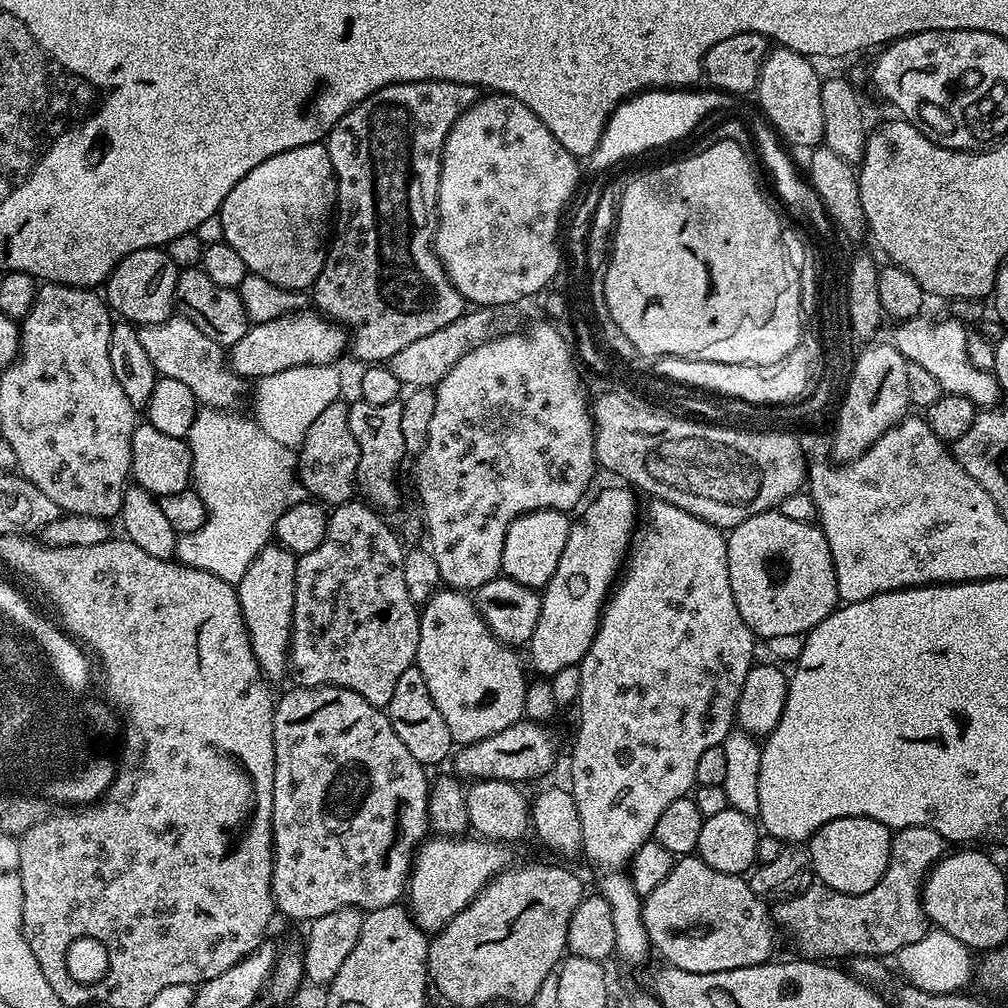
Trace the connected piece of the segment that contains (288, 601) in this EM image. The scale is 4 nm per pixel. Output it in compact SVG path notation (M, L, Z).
M268 542L260 549L254 562L250 562L240 583L235 585L252 652L260 664L260 671L269 677L278 675L284 664L286 668L292 610L296 601L296 561L297 557L289 549L279 543Z

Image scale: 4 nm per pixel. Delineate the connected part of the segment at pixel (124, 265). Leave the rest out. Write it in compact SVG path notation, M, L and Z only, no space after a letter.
M143 248L132 252L116 265L106 281L107 303L117 317L133 325L160 324L173 315L177 275L176 263L168 257L167 251Z

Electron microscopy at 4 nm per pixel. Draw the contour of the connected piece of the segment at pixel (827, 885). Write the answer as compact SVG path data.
M864 816L838 818L819 828L806 841L806 855L813 877L821 880L825 889L857 896L868 892L884 876L888 868L888 852L892 848L890 830L879 820Z

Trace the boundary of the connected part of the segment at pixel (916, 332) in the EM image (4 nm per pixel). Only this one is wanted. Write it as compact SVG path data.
M913 318L901 320L895 325L890 343L899 350L909 364L922 366L934 378L938 378L941 389L950 395L961 395L975 404L977 409L991 409L1002 400L1000 384L991 372L978 370L966 354L966 342L970 332L959 320L924 320Z

